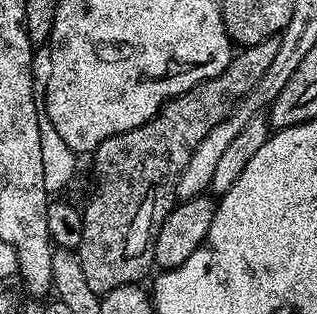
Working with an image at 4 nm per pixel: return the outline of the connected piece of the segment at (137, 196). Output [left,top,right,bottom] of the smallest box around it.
[76,35,281,294]

